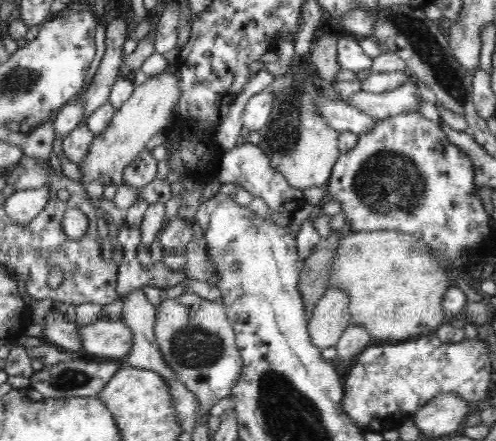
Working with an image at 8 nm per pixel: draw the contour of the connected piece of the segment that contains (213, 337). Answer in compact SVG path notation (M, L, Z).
M190 292L164 300L156 307L154 335L164 362L174 371L175 379L194 394L203 415L220 399L231 395L244 363L222 301L210 301Z

